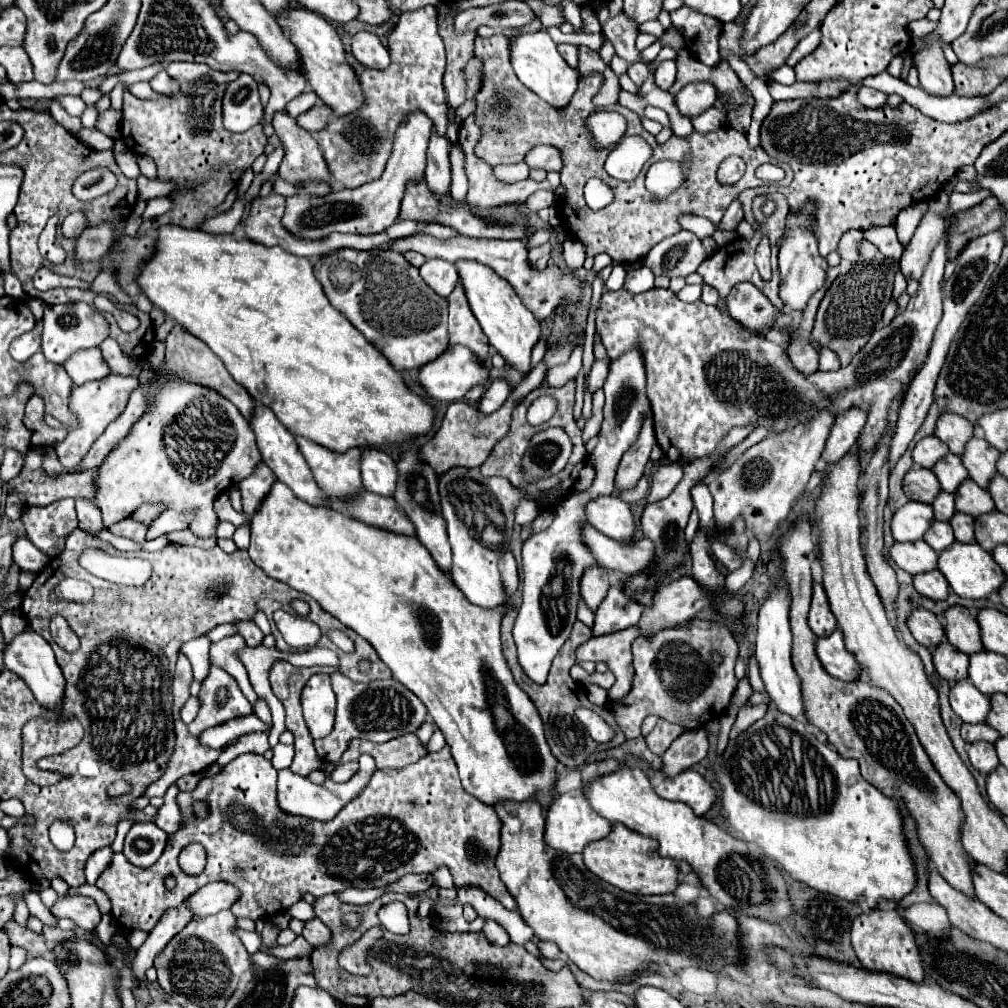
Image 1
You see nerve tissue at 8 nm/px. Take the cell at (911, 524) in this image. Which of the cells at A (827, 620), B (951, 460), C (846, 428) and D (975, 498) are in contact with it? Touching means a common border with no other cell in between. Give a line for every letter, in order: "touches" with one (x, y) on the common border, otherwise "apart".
A: apart
B: apart
C: apart
D: apart

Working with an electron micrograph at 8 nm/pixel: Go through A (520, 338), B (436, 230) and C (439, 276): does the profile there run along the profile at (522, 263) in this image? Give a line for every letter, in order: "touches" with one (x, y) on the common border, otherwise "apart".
A: touches (507, 281)
B: touches (437, 237)
C: touches (441, 259)

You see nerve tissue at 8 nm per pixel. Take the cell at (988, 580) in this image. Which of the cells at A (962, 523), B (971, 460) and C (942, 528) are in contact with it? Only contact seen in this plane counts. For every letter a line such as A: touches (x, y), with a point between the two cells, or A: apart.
A: touches (964, 542)
B: apart
C: touches (946, 547)

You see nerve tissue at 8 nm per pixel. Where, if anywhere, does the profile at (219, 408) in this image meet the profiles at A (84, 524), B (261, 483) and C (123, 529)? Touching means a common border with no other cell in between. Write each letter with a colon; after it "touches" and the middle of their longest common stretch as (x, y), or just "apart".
A: touches (100, 512)
B: touches (251, 474)
C: touches (119, 521)

